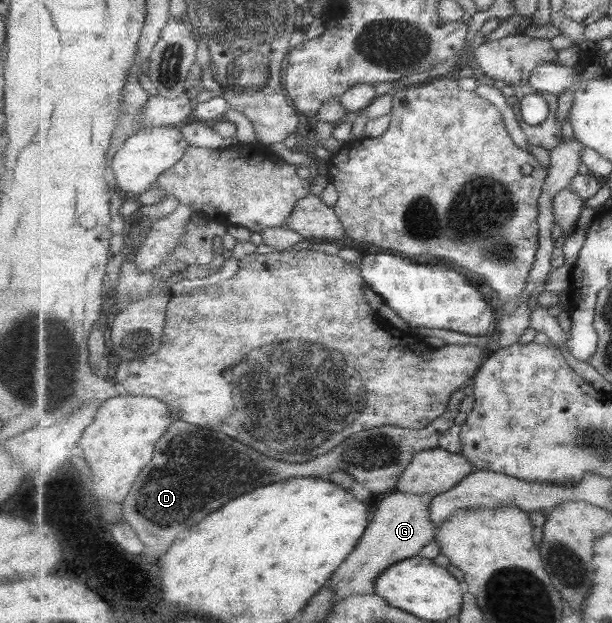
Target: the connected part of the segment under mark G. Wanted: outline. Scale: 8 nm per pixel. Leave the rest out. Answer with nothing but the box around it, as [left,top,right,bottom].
[329,491,436,607]

